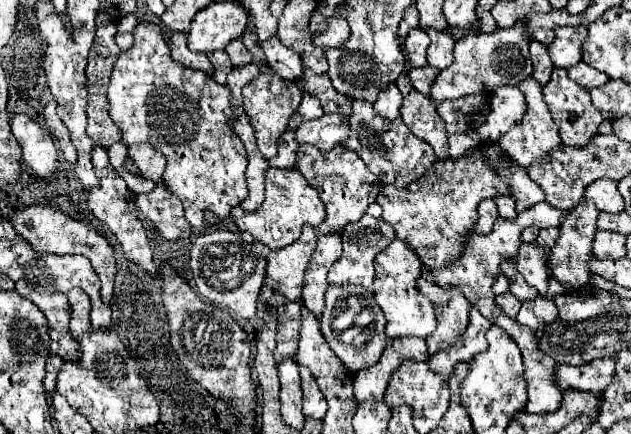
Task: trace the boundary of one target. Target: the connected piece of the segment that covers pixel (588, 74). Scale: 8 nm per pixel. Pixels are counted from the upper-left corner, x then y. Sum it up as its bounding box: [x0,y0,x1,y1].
[567,62,609,90]

